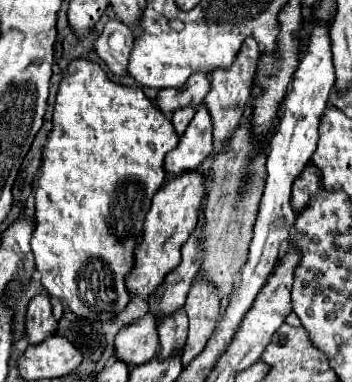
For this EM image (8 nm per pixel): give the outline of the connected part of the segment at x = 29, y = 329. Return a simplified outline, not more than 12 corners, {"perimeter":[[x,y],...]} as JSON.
{"perimeter":[[35,295],[27,307],[25,339],[39,345],[57,329],[49,295]]}

